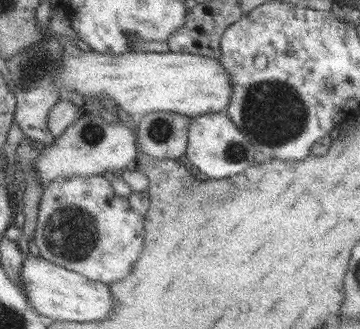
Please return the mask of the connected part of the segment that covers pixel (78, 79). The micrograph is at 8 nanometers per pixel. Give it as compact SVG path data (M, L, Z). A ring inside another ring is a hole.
M57 34L64 49L61 58L61 73L57 74L55 84L62 92L62 98L70 100L71 92L77 92L86 101L89 96L102 100L111 98L118 106L135 118L146 116L154 111L172 111L189 117L197 117L206 113L217 113L225 110L229 101L230 89L227 74L216 58L198 56L197 54L176 52L134 52L115 55L80 50L70 38Z

